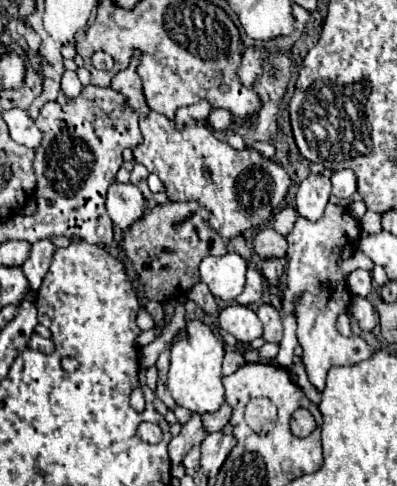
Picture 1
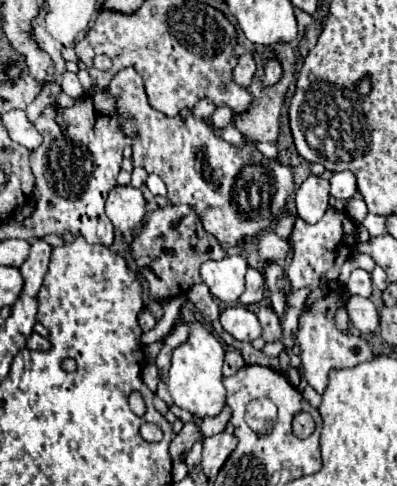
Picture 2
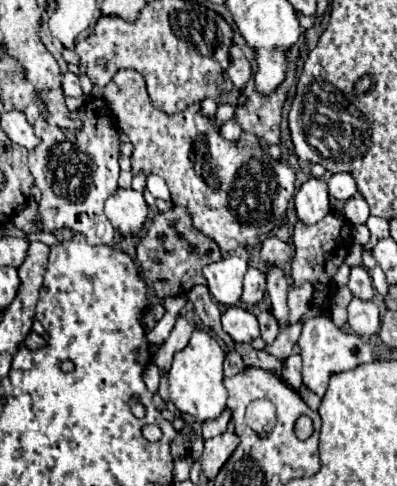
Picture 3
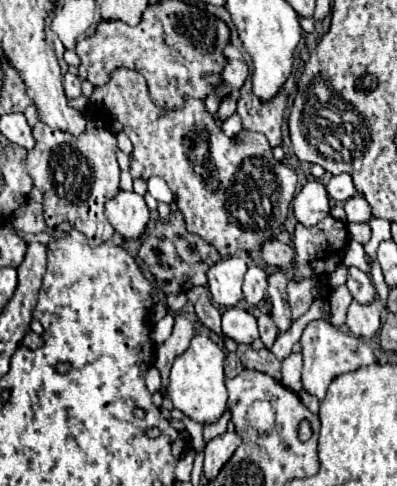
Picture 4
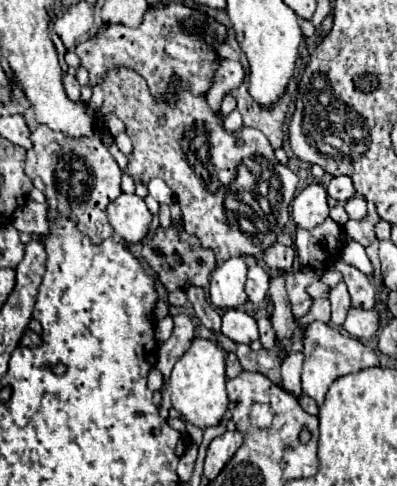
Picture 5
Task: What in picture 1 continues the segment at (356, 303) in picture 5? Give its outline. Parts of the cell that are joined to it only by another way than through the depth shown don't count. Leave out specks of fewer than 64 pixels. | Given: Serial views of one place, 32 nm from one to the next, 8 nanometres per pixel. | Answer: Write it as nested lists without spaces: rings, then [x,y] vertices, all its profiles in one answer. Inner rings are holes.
[[[354,270],[348,276],[348,290],[358,296],[368,296],[372,290],[372,276],[366,270]]]

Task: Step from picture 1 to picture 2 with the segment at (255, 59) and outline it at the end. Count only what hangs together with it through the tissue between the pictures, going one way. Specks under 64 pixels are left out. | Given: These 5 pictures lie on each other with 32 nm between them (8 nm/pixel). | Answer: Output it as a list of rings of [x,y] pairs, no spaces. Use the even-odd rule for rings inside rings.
[[[248,54],[248,56],[242,56],[242,58],[238,60],[238,64],[234,66],[234,70],[232,70],[234,82],[236,82],[238,86],[244,86],[244,88],[250,84],[250,80],[252,80],[254,74],[256,74],[256,64],[254,64],[254,60],[252,60],[250,54]]]

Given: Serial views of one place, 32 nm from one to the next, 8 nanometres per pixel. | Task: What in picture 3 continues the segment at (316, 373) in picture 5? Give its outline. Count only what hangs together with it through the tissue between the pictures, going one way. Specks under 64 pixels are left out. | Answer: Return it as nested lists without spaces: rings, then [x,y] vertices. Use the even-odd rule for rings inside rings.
[[[326,312],[322,316],[318,316],[318,318],[312,318],[312,320],[304,322],[298,344],[300,344],[300,350],[302,350],[300,356],[302,356],[302,362],[304,362],[304,366],[302,366],[304,386],[308,390],[312,390],[314,394],[318,394],[320,398],[326,394],[326,388],[328,388],[328,382],[330,382],[332,374],[346,372],[346,370],[352,370],[352,368],[356,368],[360,364],[374,362],[372,348],[362,338],[336,328],[332,324],[332,320],[326,318]]]

